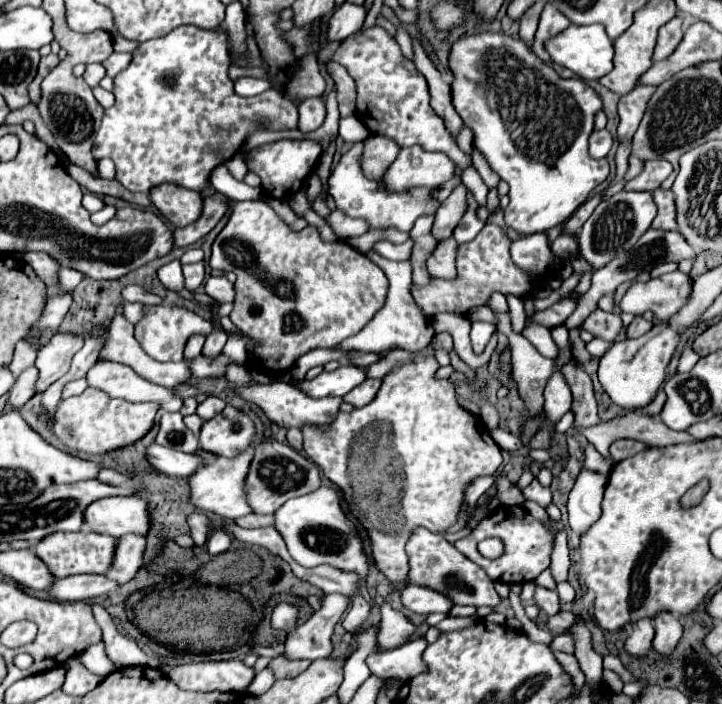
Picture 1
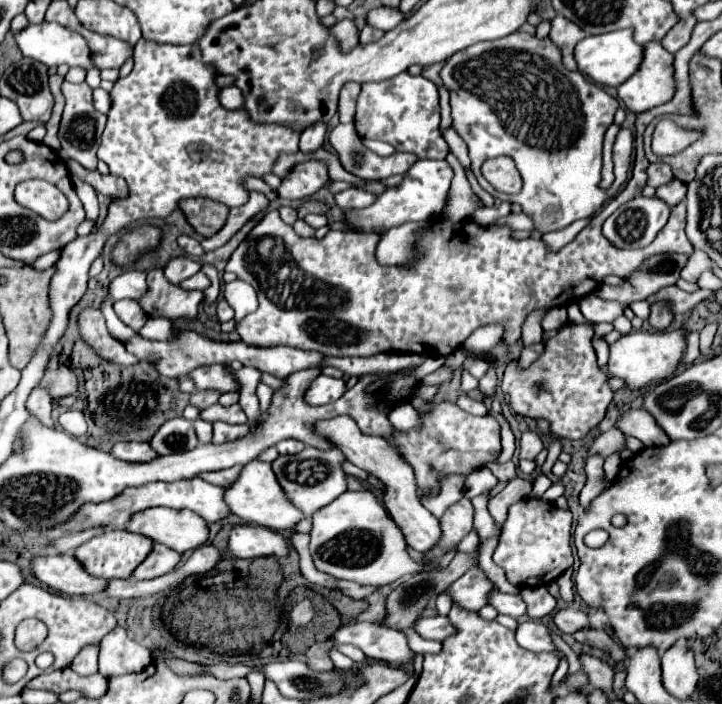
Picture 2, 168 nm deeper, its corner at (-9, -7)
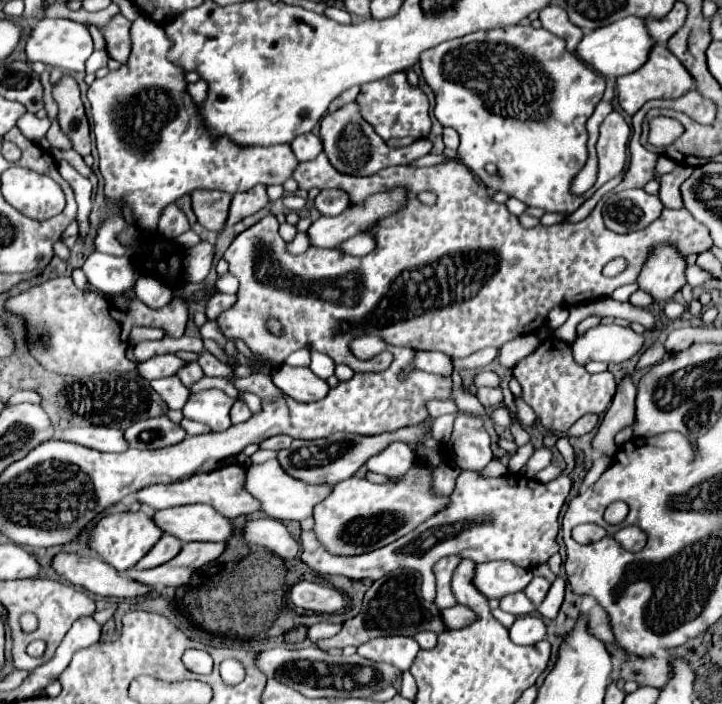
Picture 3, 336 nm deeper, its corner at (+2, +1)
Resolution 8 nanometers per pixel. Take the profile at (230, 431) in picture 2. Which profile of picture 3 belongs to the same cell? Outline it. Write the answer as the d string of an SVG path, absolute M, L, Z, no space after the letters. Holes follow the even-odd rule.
M204 389L204 391L190 395L182 413L186 419L208 425L212 431L224 431L232 425L230 409L234 403L236 403L236 399L228 397L220 389Z

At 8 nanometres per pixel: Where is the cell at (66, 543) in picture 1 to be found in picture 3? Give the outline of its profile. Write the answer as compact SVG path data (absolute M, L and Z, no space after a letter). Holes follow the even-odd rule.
M114 511L100 519L100 523L90 533L90 547L116 571L124 573L132 569L162 537L162 529L154 523L152 513L146 511Z

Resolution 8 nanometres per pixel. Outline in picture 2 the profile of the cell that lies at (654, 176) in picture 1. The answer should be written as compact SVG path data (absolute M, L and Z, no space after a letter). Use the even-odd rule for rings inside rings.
M671 179L669 183L657 187L657 197L663 199L667 205L675 205L685 199L685 191L687 191L685 183L681 183L679 179Z

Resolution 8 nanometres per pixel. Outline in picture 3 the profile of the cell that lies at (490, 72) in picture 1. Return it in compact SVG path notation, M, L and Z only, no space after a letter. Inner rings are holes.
M514 25L508 29L476 31L460 39L444 41L420 55L420 67L426 83L436 95L434 115L443 127L452 127L460 135L458 159L488 187L510 193L524 201L528 207L542 207L546 211L574 213L598 187L616 177L624 169L626 145L630 139L630 125L618 111L612 111L602 121L600 131L600 159L598 179L592 189L582 197L570 193L572 177L584 167L586 155L586 121L594 113L596 103L604 95L604 77L598 75L590 65L570 53L560 37L546 29L534 29L532 25ZM486 163L498 167L496 175L484 171Z

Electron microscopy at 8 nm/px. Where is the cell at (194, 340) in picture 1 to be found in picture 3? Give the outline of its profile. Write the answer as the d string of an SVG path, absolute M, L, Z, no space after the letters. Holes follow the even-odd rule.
M176 375L152 380L150 386L172 410L182 410L190 396L190 390L182 384Z

